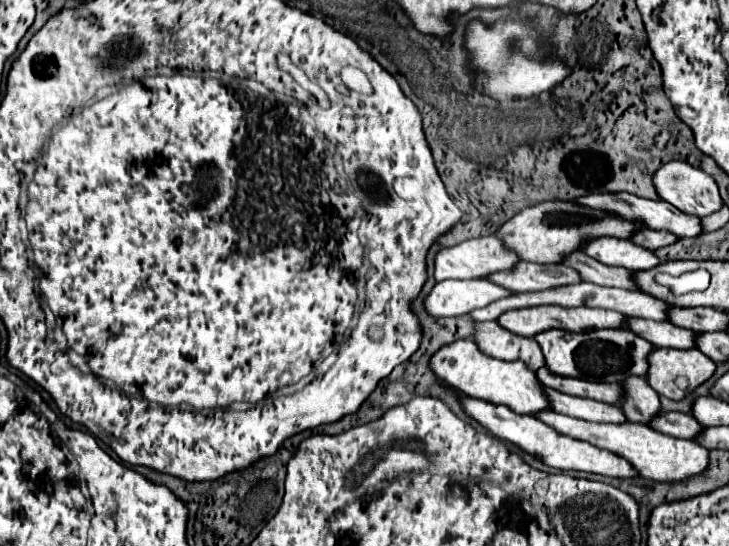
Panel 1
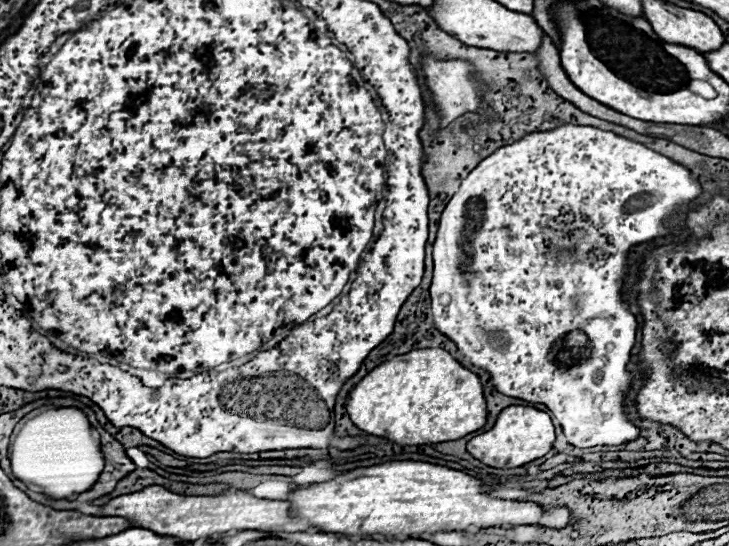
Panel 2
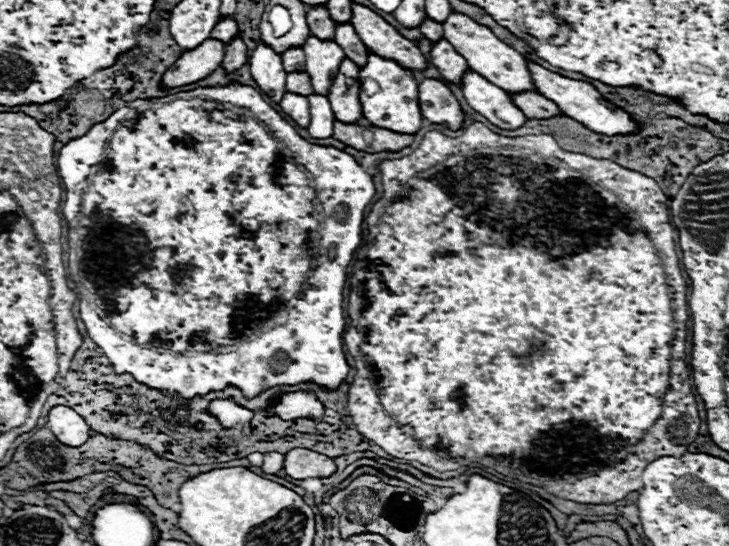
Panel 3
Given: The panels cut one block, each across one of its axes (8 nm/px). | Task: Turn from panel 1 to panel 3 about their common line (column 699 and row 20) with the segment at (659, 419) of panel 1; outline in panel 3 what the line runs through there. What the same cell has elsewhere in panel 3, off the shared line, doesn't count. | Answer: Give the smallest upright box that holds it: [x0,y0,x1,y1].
[418,18,444,42]

